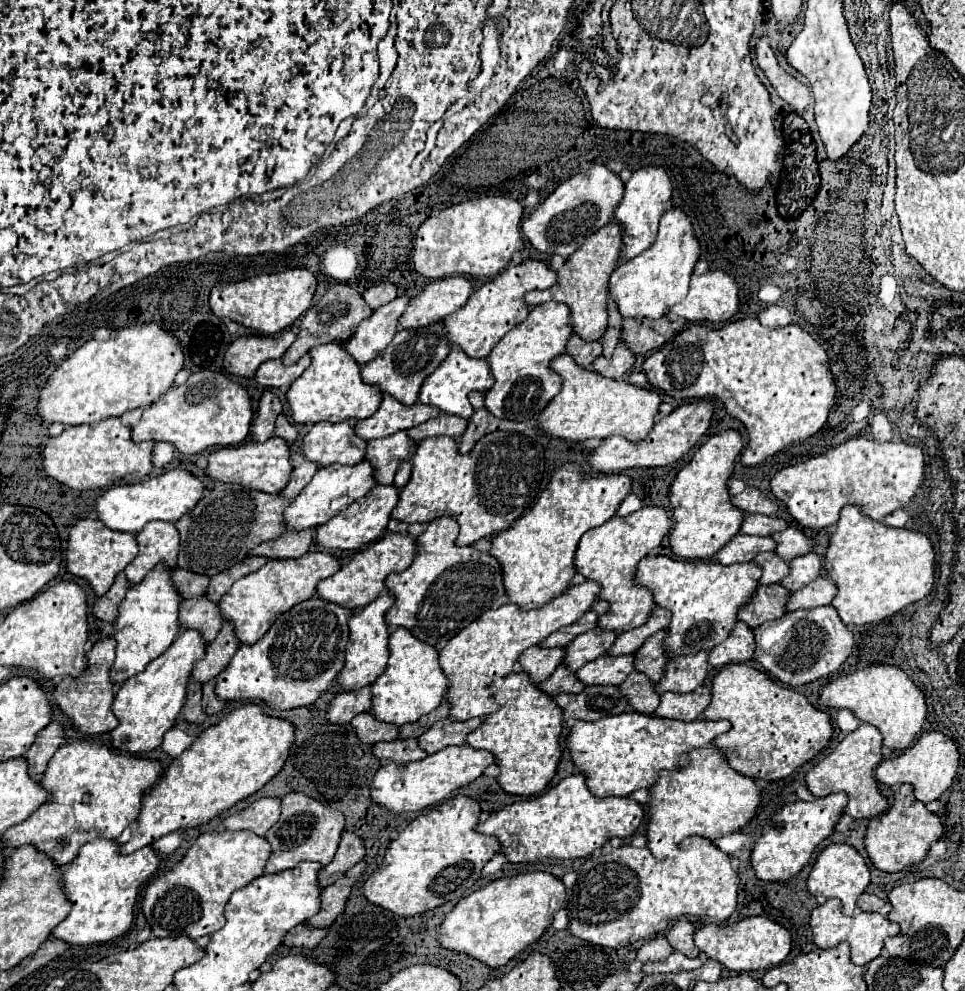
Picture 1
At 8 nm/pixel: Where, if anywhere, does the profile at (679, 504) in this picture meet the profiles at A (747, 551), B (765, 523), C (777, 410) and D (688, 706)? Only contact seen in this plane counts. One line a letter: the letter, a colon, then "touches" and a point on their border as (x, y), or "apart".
A: touches (725, 543)
B: touches (741, 522)
C: touches (742, 450)
D: apart

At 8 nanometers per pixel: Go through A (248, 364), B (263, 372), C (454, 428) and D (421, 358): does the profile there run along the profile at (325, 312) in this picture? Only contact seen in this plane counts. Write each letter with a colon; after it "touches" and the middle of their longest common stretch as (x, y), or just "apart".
A: touches (289, 345)
B: touches (294, 362)
C: apart
D: apart

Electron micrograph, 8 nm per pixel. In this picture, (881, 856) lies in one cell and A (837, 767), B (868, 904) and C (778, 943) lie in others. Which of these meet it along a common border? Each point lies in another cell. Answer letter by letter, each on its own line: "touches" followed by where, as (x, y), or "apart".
A: touches (881, 813)
B: apart
C: apart

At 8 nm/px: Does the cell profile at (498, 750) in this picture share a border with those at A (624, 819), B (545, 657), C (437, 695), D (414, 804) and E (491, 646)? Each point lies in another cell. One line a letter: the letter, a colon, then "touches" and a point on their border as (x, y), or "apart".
A: touches (536, 794)
B: touches (527, 676)
C: apart
D: touches (483, 750)
E: touches (494, 696)

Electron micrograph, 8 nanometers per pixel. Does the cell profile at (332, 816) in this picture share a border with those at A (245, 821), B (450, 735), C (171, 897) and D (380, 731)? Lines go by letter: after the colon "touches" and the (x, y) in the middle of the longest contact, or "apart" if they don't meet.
A: touches (277, 819)
B: apart
C: touches (269, 855)
D: apart

